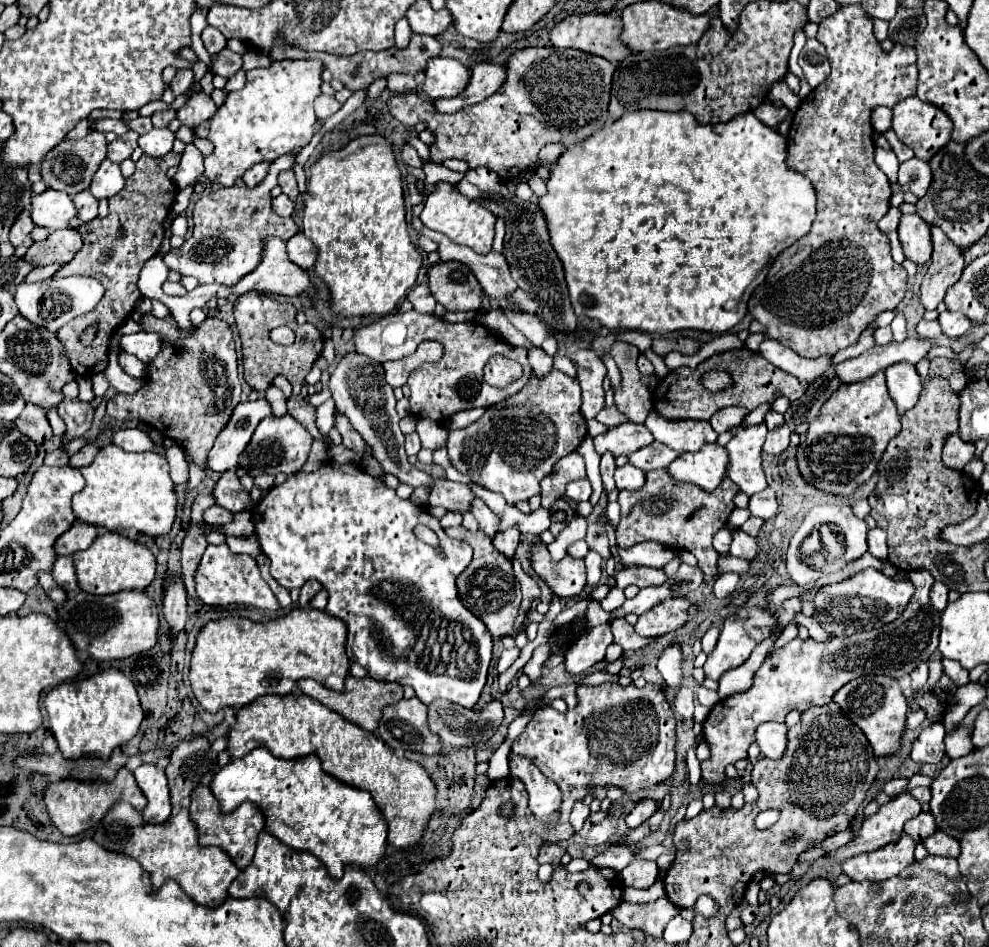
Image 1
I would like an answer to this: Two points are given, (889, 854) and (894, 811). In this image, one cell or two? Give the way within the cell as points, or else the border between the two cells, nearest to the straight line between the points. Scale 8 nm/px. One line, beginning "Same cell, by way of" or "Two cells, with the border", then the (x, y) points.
Two cells, with the border (841, 864), (847, 858), (876, 851), (876, 849), (888, 845), (888, 843), (896, 842), (903, 832)

